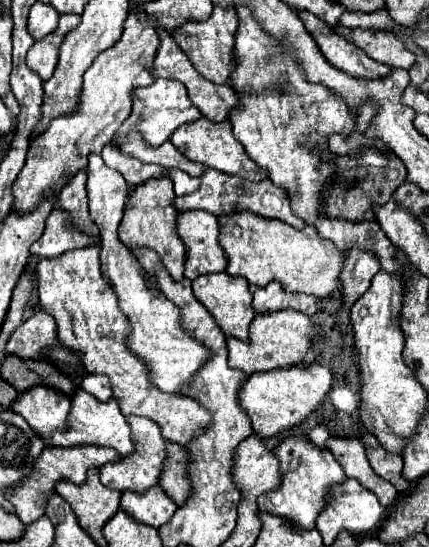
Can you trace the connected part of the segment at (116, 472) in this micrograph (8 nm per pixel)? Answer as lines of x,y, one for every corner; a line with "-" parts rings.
128,416
128,424
132,430
132,440
136,450
130,456
120,458
118,462
108,462
100,468
100,480
104,486
114,488
118,492
122,490
134,490
134,492
144,492
150,486
158,484
158,476
162,470
162,464
166,460
166,440
160,436
160,428
156,422
140,416

